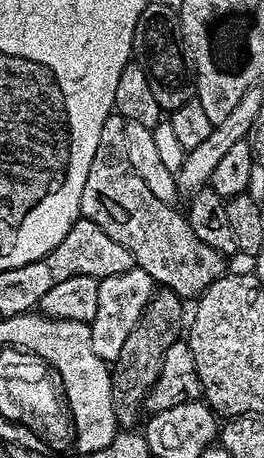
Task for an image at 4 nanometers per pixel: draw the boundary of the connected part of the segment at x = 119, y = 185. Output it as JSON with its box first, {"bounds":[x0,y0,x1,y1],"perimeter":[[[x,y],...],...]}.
{"bounds":[81,112,226,300],"perimeter":[[[114,112],[106,124],[102,124],[102,136],[98,136],[98,152],[94,152],[86,188],[82,188],[81,215],[98,224],[106,236],[118,240],[118,244],[134,256],[136,266],[151,276],[153,283],[172,290],[183,300],[196,300],[214,280],[225,274],[226,258],[210,248],[210,244],[202,244],[202,240],[194,236],[187,217],[172,209],[176,208],[158,200],[158,196],[142,184],[142,176],[134,172],[130,156],[126,156],[126,122]]]}

